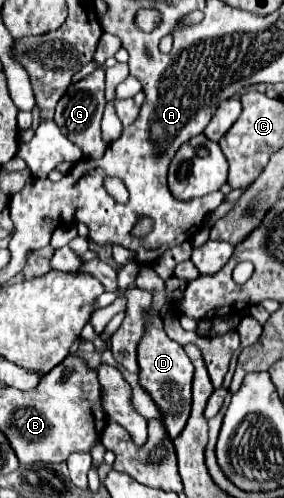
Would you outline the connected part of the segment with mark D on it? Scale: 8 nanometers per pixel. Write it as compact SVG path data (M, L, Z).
M142 266L140 274L136 278L136 284L140 288L146 290L154 290L154 298L152 298L152 306L150 310L144 312L144 334L142 340L138 344L138 364L140 364L140 384L152 394L152 398L156 400L156 404L162 408L164 412L164 422L166 422L166 430L170 432L172 438L176 438L182 430L182 426L188 420L190 414L190 404L192 404L192 374L194 374L194 366L190 362L190 358L186 356L184 348L170 340L166 336L164 330L164 322L160 318L160 308L164 306L166 298L162 294L162 278L154 272L152 266Z

